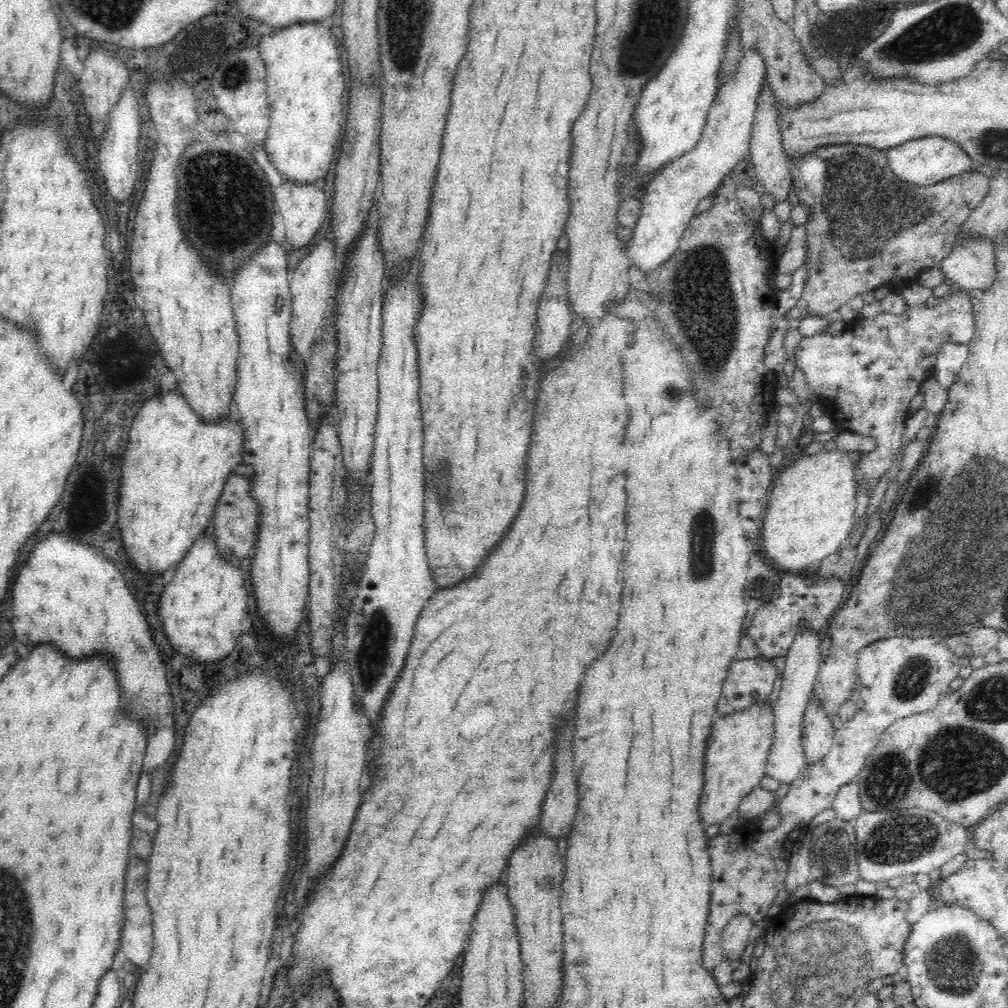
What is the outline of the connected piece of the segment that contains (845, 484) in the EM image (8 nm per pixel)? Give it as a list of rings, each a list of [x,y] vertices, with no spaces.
[[[819,447],[818,452],[803,452],[792,466],[780,469],[775,474],[768,495],[769,504],[763,513],[762,536],[758,549],[773,562],[773,566],[786,573],[809,573],[809,566],[814,561],[821,561],[829,554],[838,551],[840,544],[848,538],[854,524],[856,510],[856,479],[854,479],[854,463],[846,451],[838,449],[826,450]]]

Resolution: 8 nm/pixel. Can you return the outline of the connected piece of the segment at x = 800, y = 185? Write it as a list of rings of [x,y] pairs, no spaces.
[[[843,143],[834,146],[826,146],[826,148],[820,146],[820,148],[816,148],[814,152],[810,153],[811,154],[803,155],[800,159],[790,159],[789,166],[791,175],[793,176],[794,192],[796,192],[799,202],[809,210],[807,221],[803,224],[805,226],[807,252],[809,252],[809,275],[806,279],[801,297],[808,303],[808,308],[806,309],[813,315],[820,317],[825,316],[829,312],[837,311],[840,306],[848,304],[848,302],[862,294],[862,292],[874,291],[880,285],[884,285],[890,289],[895,288],[895,290],[902,288],[902,286],[915,282],[924,270],[938,265],[955,247],[955,242],[957,241],[956,236],[958,236],[962,224],[968,220],[972,209],[980,206],[982,199],[989,191],[989,180],[991,178],[978,171],[972,170],[956,174],[956,176],[946,178],[946,180],[933,185],[918,186],[907,183],[906,181],[902,181],[902,179],[898,179],[898,177],[892,173],[892,169],[888,167],[886,151],[878,150],[868,145]]]

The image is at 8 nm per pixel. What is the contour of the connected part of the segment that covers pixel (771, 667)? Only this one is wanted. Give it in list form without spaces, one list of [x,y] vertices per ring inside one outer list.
[[[733,659],[724,680],[716,710],[723,717],[766,701],[776,680],[776,665],[771,659]]]

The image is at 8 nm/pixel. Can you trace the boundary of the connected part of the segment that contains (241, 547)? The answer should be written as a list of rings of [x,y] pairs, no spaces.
[[[232,473],[224,483],[218,504],[211,516],[211,522],[214,525],[215,547],[219,555],[233,563],[237,563],[244,557],[250,557],[253,554],[253,546],[257,539],[257,530],[259,522],[258,503],[252,499],[251,477]]]

